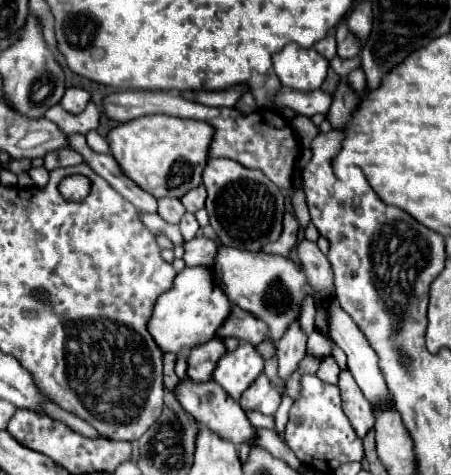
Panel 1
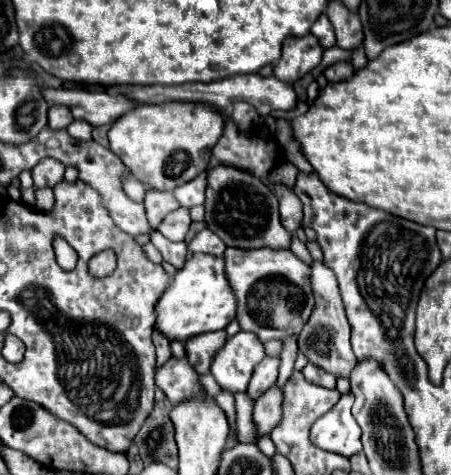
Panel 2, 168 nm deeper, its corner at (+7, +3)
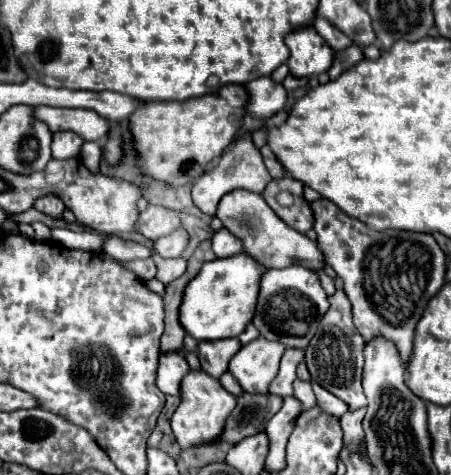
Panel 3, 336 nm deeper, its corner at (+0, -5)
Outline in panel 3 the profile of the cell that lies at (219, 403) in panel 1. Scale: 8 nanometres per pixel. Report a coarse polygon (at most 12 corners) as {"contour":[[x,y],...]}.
{"contour":[[182,352],[160,354],[156,384],[180,396],[180,380],[190,372]]}

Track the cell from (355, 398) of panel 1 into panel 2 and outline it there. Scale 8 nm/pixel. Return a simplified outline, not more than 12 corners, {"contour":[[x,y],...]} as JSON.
{"contour":[[353,394],[313,424],[315,446],[343,456],[361,452]]}

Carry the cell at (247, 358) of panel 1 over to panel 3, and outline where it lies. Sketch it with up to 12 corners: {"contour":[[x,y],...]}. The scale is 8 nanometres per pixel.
{"contour":[[260,336],[228,370],[246,392],[268,392],[284,344]]}

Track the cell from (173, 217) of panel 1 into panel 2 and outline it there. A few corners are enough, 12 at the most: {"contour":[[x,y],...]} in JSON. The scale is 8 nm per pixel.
{"contour":[[149,190],[145,210],[157,228],[163,218],[179,208],[171,192]]}

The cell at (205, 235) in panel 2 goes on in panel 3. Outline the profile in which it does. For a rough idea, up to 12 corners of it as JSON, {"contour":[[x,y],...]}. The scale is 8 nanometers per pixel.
{"contour":[[226,228],[214,232],[218,258],[240,254],[242,242]]}

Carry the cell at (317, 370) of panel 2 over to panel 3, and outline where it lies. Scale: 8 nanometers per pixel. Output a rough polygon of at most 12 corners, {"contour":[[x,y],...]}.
{"contour":[[314,382],[318,408],[332,416],[348,410],[340,398]]}

